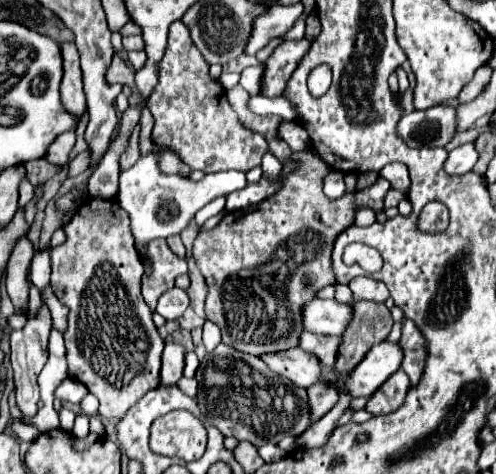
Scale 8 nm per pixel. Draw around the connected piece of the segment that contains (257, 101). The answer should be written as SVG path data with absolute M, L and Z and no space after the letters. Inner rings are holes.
M264 95L250 97L248 107L250 107L250 111L254 111L258 115L278 115L284 121L298 121L298 115L292 109L290 101L282 95L280 97L264 97Z

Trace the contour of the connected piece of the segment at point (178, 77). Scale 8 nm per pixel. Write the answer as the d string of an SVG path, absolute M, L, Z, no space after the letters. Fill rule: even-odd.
M174 21L168 33L168 45L158 63L158 83L146 101L152 117L152 143L158 149L172 151L190 169L216 173L222 169L254 169L269 151L264 135L246 129L226 99L226 89L210 77L208 63L194 47L190 31L182 21Z

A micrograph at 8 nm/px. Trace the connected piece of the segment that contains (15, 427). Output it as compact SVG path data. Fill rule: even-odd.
M16 421L12 424L12 434L20 440L32 442L41 433L34 426L27 426L19 421Z

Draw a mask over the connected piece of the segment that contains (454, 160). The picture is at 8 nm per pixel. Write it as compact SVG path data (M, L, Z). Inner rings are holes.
M466 143L466 145L460 145L454 151L450 151L450 157L446 159L444 169L452 175L468 173L476 165L476 161L478 161L478 151L476 151L474 143Z

